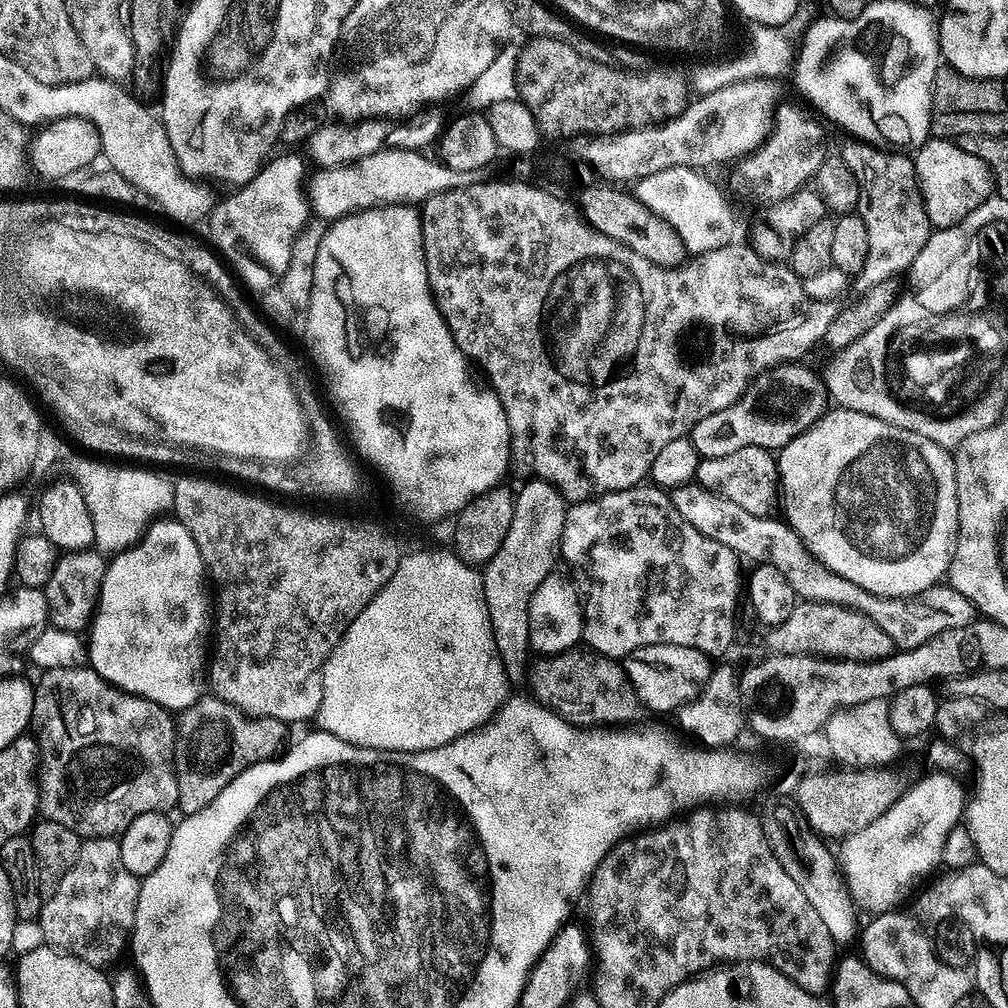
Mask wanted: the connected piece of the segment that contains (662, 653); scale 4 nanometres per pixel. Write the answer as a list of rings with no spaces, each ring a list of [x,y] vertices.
[[[666,643],[642,646],[625,656],[622,663],[624,673],[636,691],[637,701],[643,707],[645,704],[652,712],[673,711],[672,713],[696,699],[706,686],[714,667],[713,661],[705,652],[699,652],[690,646]]]

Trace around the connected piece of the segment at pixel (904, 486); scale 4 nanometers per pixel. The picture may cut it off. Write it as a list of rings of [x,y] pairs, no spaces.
[[[832,406],[818,423],[810,426],[802,434],[798,434],[798,438],[791,440],[785,448],[779,449],[778,467],[782,508],[784,504],[783,519],[796,531],[798,538],[802,538],[810,554],[814,554],[818,562],[830,566],[834,574],[842,574],[842,578],[850,578],[850,582],[858,582],[862,590],[870,590],[870,594],[878,594],[886,598],[913,596],[927,588],[937,587],[947,577],[958,534],[958,494],[954,478],[954,456],[949,449],[938,446],[938,442],[930,442],[930,438],[922,438],[922,434],[914,430],[902,430],[890,422],[882,422],[858,410]]]

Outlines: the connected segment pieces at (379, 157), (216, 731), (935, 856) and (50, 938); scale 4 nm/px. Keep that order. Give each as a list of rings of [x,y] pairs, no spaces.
[[[385,146],[352,164],[317,169],[306,184],[309,207],[319,219],[331,222],[349,212],[363,211],[381,204],[423,203],[448,187],[448,171],[443,161],[430,160],[424,155],[419,149]]]
[[[205,694],[189,708],[179,709],[175,722],[176,807],[184,811],[185,816],[201,812],[210,802],[214,802],[214,798],[218,798],[218,794],[222,794],[228,783],[242,774],[242,770],[277,759],[289,743],[289,725],[278,718],[248,716],[241,708],[235,708],[214,694]]]
[[[937,771],[931,775],[922,777],[917,784],[915,781],[904,791],[902,798],[890,806],[890,810],[874,818],[868,826],[862,826],[857,832],[851,832],[839,841],[838,869],[853,903],[861,913],[879,914],[901,907],[917,891],[916,883],[924,879],[927,881],[933,875],[931,872],[941,867],[946,838],[965,815],[966,792],[964,796],[964,788],[960,785],[963,783],[955,775]]]
[[[90,836],[81,843],[78,858],[58,882],[52,896],[45,899],[38,927],[45,945],[69,952],[90,962],[90,966],[107,969],[130,944],[134,914],[138,910],[140,880],[122,863],[120,842],[114,836]]]

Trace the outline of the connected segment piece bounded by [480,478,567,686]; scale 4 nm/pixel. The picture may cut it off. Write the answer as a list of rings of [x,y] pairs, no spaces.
[[[529,479],[515,495],[514,516],[509,533],[490,562],[483,565],[483,598],[490,615],[494,644],[502,658],[509,685],[523,685],[527,681],[530,664],[529,602],[534,590],[551,575],[560,549],[562,526],[565,525],[567,503],[552,484]]]

